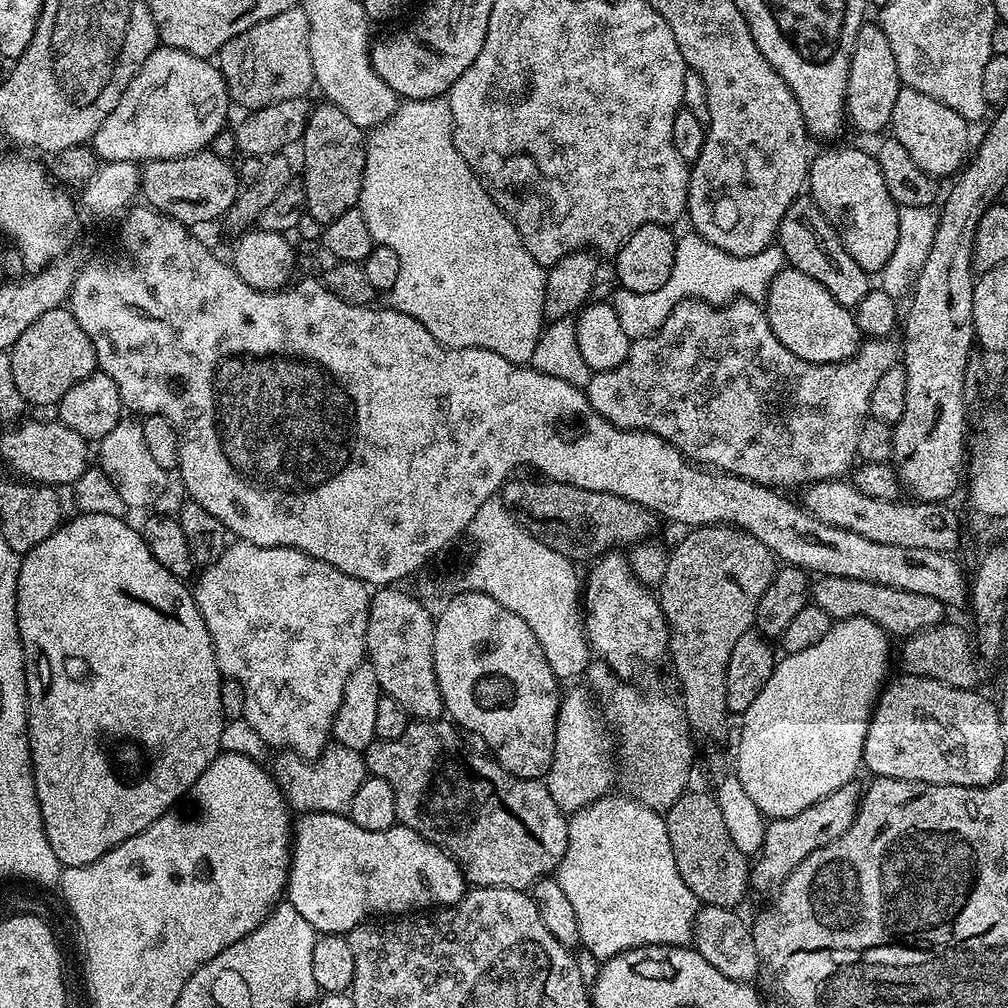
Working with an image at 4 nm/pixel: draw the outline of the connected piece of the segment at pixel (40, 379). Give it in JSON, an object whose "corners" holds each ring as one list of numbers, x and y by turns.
{"corners":[[64,306,46,310,46,314,38,318,38,322,30,322,22,338,14,342,10,355,10,366,14,370,14,386,28,406,59,405,62,394,66,394,70,386,82,382,82,378,86,378,98,368,94,342,90,342,86,330,78,326,78,318,74,318,74,314]]}

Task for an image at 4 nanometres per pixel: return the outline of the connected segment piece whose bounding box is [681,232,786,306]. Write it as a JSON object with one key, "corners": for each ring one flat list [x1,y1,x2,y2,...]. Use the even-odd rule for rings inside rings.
{"corners":[[686,232,681,236,685,240,692,240,692,274,696,272,696,276,692,276,692,288,708,288,708,296,703,300,709,304,724,306,740,297,763,301,773,278,786,266,784,252,776,244,768,245,756,255,738,257,708,243,695,232]]}

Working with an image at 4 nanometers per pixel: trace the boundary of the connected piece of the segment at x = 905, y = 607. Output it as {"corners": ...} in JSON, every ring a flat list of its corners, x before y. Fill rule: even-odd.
{"corners":[[820,576,817,581,811,589,811,599,822,610,826,610,826,614,830,614,833,621,865,616,873,620,883,632,887,632,889,637,907,638,917,636,927,628,937,628,946,620,946,606,938,602,938,598,930,598,930,594,914,594,910,590,898,590,874,582,862,582,858,578,841,576]]}

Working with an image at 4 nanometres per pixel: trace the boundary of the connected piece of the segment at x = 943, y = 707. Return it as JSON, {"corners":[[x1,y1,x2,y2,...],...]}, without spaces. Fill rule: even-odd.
{"corners":[[904,674,901,677,901,680,893,679,885,683,884,691,876,700,872,720,866,730,863,767,869,768,873,772,871,775,876,778,889,776,927,784,981,788,1001,779,1006,745,1003,742,997,705,992,700,990,702,986,697,979,696,979,691,971,688,946,686,925,676]]}

